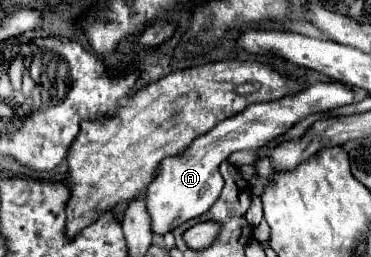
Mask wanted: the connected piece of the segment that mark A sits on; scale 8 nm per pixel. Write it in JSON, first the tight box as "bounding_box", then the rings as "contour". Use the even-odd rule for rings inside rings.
{"bounding_box":[145,83,353,235],"contour":[[[313,83],[311,87],[303,89],[301,93],[285,95],[285,97],[269,101],[269,103],[249,105],[245,111],[241,111],[229,119],[223,119],[211,131],[197,137],[185,153],[181,153],[179,157],[161,161],[161,165],[155,173],[155,179],[149,183],[147,193],[145,193],[145,203],[147,203],[149,217],[151,217],[151,231],[165,235],[175,225],[185,223],[185,221],[209,211],[223,189],[223,177],[219,177],[219,165],[233,151],[259,149],[267,141],[271,141],[277,135],[291,129],[297,121],[305,119],[307,115],[331,111],[335,107],[343,107],[349,103],[353,103],[351,87],[347,87],[343,83]]]}

